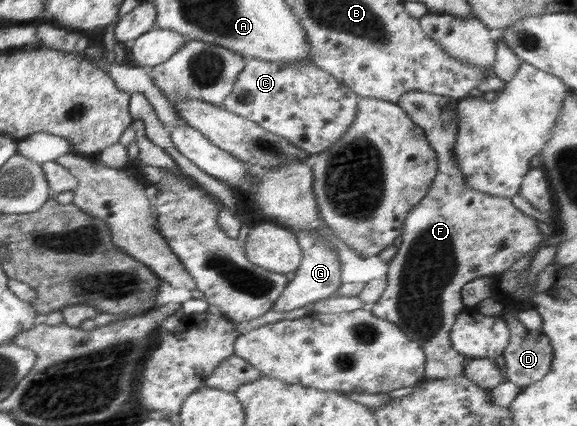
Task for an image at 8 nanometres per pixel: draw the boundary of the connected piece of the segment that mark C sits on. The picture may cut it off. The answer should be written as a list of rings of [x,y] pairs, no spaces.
[[[248,59],[238,74],[232,91],[223,101],[223,107],[232,113],[255,121],[260,127],[270,130],[290,143],[303,149],[308,155],[322,153],[337,143],[352,125],[357,114],[361,96],[356,95],[342,80],[332,77],[327,71],[309,61],[264,61]]]

